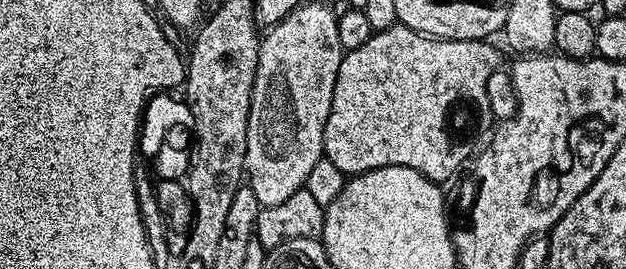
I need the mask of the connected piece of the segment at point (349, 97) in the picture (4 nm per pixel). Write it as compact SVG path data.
M399 23L375 32L368 42L346 52L340 62L332 110L328 110L328 122L324 126L324 156L345 174L384 166L404 166L435 182L452 179L458 167L471 156L468 141L450 137L450 107L470 104L471 114L480 115L486 100L486 87L497 68L498 52L486 40L439 40Z

